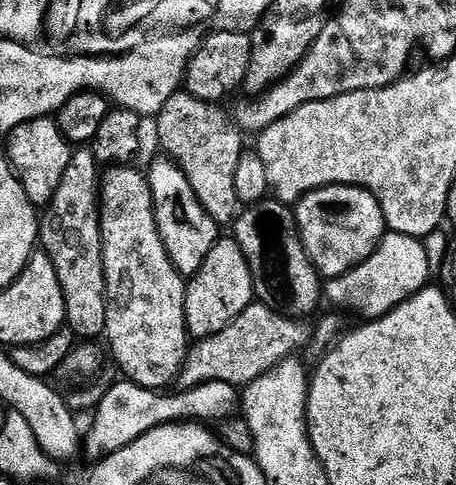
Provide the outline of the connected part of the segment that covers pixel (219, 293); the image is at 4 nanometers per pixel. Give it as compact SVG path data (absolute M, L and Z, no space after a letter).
M235 238L216 240L214 249L210 249L206 261L202 261L202 269L187 280L184 296L188 333L196 341L221 333L254 302L250 265Z

